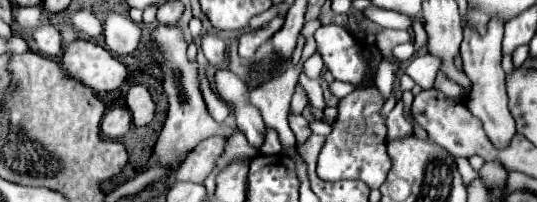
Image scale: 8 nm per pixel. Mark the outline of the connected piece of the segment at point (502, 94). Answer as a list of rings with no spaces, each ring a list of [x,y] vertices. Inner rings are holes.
[[[494,17],[486,25],[486,33],[478,33],[472,27],[464,27],[464,41],[460,45],[460,55],[464,61],[464,71],[472,81],[472,93],[468,97],[468,107],[472,113],[484,123],[484,131],[494,147],[506,147],[516,133],[514,117],[508,111],[508,97],[506,97],[506,73],[502,71],[502,37],[504,37],[504,23],[502,19]]]

